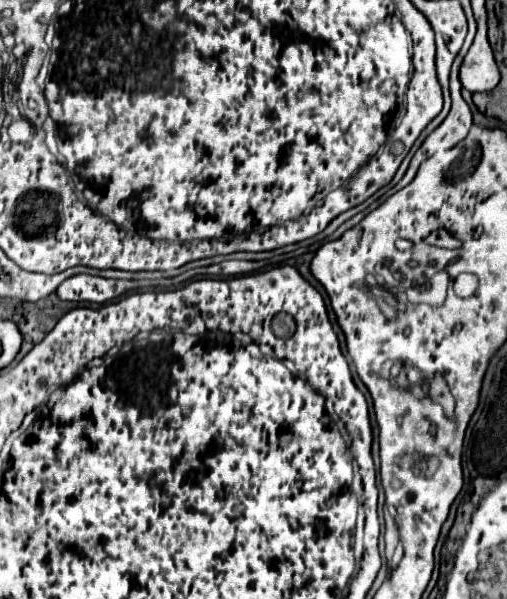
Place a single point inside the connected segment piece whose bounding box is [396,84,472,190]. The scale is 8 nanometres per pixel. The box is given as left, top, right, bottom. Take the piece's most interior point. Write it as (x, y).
(454, 129)

